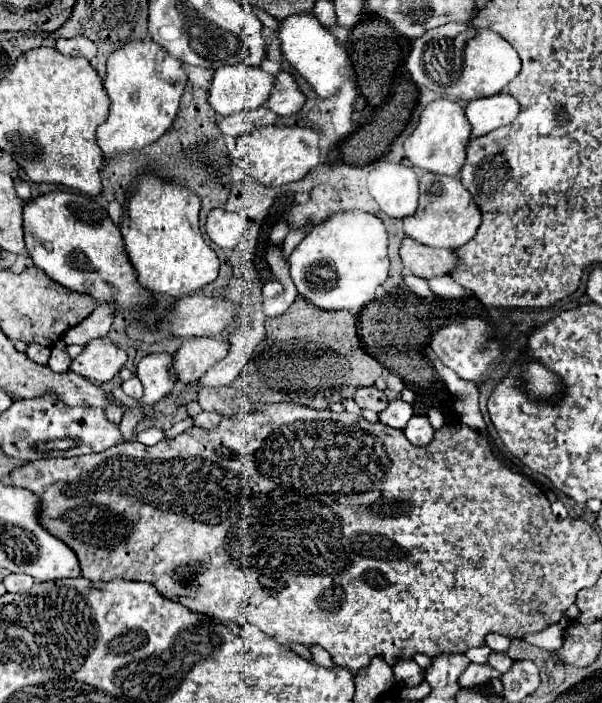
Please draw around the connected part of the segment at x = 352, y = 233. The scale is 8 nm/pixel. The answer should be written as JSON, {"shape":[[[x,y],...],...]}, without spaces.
{"shape":[[[338,210],[328,216],[324,224],[318,224],[290,254],[290,272],[298,292],[316,308],[322,310],[350,310],[358,312],[370,300],[374,300],[374,292],[388,278],[390,260],[386,254],[388,234],[382,220],[364,210]]]}

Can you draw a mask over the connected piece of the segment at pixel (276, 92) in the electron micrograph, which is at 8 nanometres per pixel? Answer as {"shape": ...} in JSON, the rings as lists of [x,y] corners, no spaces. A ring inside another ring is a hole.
{"shape":[[[280,72],[276,76],[274,90],[268,96],[268,102],[264,104],[278,116],[290,116],[296,114],[304,106],[304,94],[300,92],[296,80],[288,72]]]}

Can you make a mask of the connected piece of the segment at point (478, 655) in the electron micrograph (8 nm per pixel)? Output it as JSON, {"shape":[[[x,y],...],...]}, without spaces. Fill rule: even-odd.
{"shape":[[[480,646],[480,648],[470,648],[468,652],[466,652],[466,656],[472,660],[472,662],[476,662],[476,664],[488,664],[488,656],[490,656],[490,648],[488,646]]]}

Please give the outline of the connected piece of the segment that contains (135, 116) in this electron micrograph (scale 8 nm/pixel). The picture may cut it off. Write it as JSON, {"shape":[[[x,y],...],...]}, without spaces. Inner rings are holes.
{"shape":[[[132,40],[108,58],[108,74],[104,88],[110,96],[108,120],[98,126],[96,140],[108,158],[112,152],[136,152],[154,144],[176,120],[180,100],[188,88],[184,62],[176,60],[154,40]]]}

